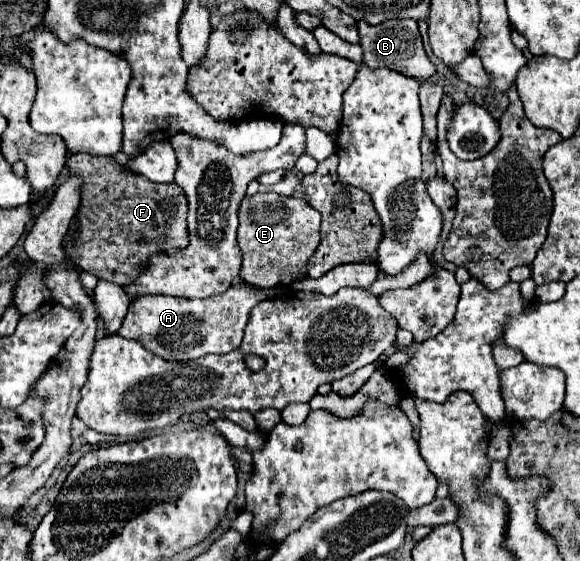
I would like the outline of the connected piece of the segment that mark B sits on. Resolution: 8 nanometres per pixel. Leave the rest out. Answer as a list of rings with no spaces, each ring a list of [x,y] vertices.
[[[414,19],[384,21],[380,25],[368,25],[364,21],[358,21],[358,35],[360,35],[360,47],[364,51],[364,63],[372,69],[388,67],[392,71],[398,71],[422,81],[430,79],[436,73],[436,65],[424,53],[422,39],[418,33],[418,23]]]

